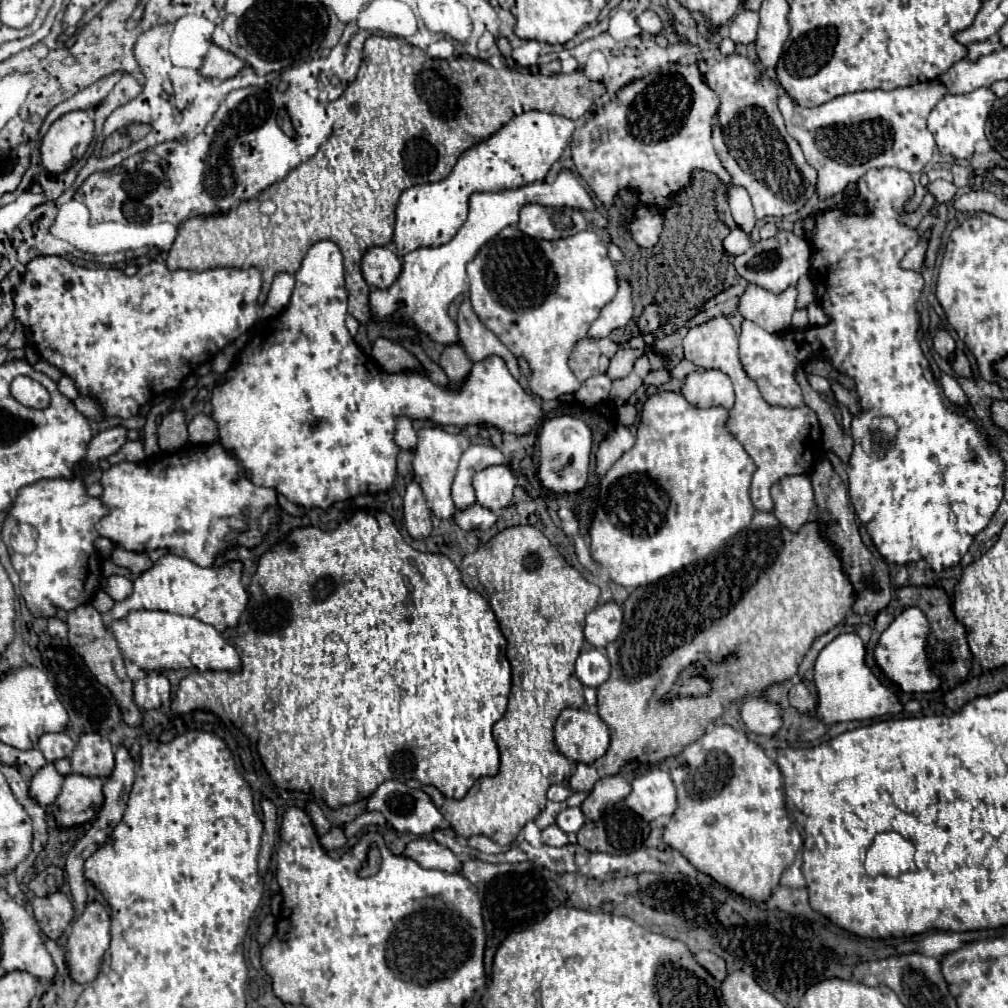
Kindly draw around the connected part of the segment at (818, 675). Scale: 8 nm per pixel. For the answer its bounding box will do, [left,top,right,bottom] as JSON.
[813,634,903,724]

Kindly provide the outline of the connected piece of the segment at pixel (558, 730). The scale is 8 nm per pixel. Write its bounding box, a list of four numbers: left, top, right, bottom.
[555,708,609,764]

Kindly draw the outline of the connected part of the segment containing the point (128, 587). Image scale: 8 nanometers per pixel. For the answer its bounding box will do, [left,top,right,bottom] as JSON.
[101,576,133,602]

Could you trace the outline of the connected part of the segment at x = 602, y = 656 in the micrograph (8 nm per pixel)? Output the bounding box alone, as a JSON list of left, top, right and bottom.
[575,648,609,688]

